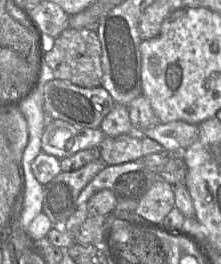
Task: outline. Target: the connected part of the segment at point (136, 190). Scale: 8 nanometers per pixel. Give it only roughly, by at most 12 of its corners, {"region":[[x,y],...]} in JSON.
{"region":[[142,160],[107,165],[80,192],[78,205],[98,191],[116,197],[104,219],[105,240],[116,212],[135,212],[160,178]]}

